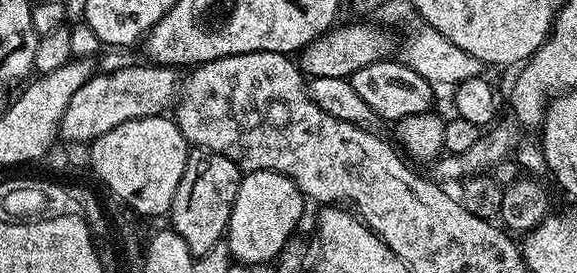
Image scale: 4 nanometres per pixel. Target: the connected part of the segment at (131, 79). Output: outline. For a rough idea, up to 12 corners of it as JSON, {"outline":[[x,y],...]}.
{"outline":[[172,67],[93,74],[65,106],[60,138],[88,144],[123,121],[165,115]]}

